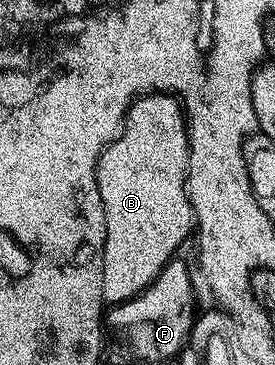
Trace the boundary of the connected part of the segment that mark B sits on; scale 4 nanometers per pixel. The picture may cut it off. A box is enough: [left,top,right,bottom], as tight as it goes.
[100,91,192,303]

